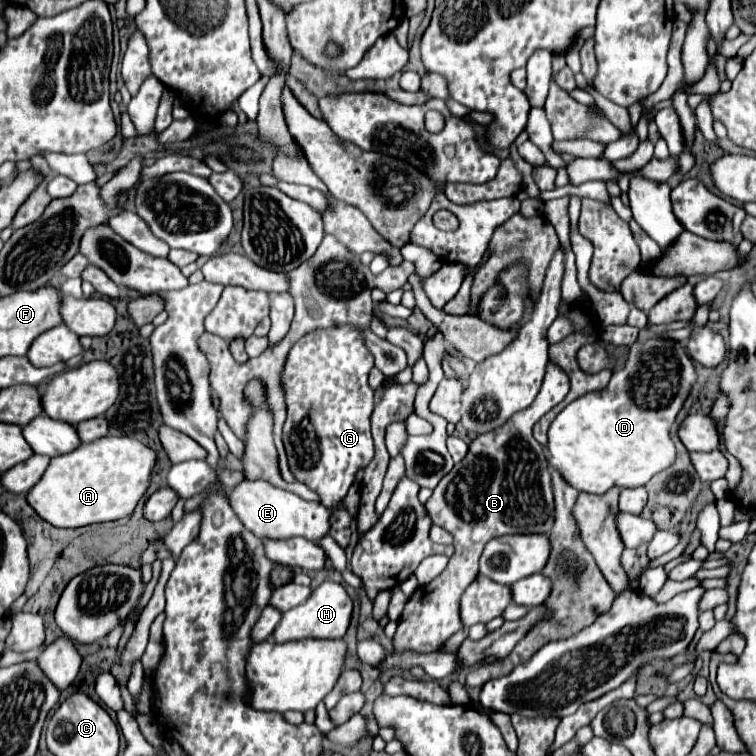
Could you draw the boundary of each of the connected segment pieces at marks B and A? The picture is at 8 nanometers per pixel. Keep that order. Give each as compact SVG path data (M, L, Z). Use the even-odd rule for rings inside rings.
M550 363L534 403L514 413L514 417L510 417L504 427L498 427L498 431L476 435L470 441L466 457L456 463L434 489L426 503L426 511L434 525L440 525L454 535L454 555L440 577L418 587L408 599L392 639L396 651L438 651L456 631L462 629L460 597L478 577L478 559L490 539L508 533L548 533L552 529L554 497L548 461L544 457L544 447L532 437L532 427L566 397L568 387L566 373Z
M102 437L76 451L54 457L40 483L28 493L34 511L54 527L84 527L132 515L146 493L156 465L156 453L132 437Z

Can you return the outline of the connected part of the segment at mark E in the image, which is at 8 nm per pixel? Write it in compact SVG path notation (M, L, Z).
M248 479L230 489L230 505L244 523L244 527L254 535L258 535L260 539L304 537L310 541L320 541L330 533L330 517L334 515L334 509L330 507L326 509L322 507L322 503L306 501L296 493L278 489L266 481L248 481Z

